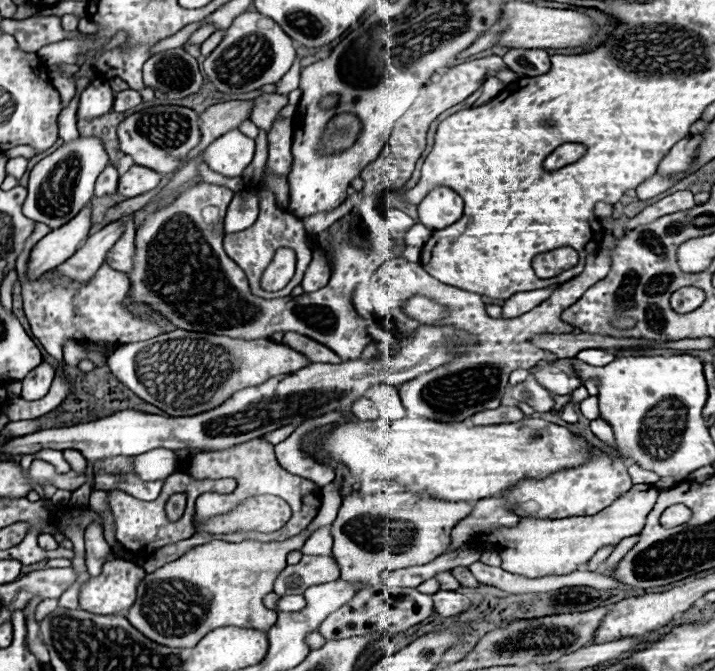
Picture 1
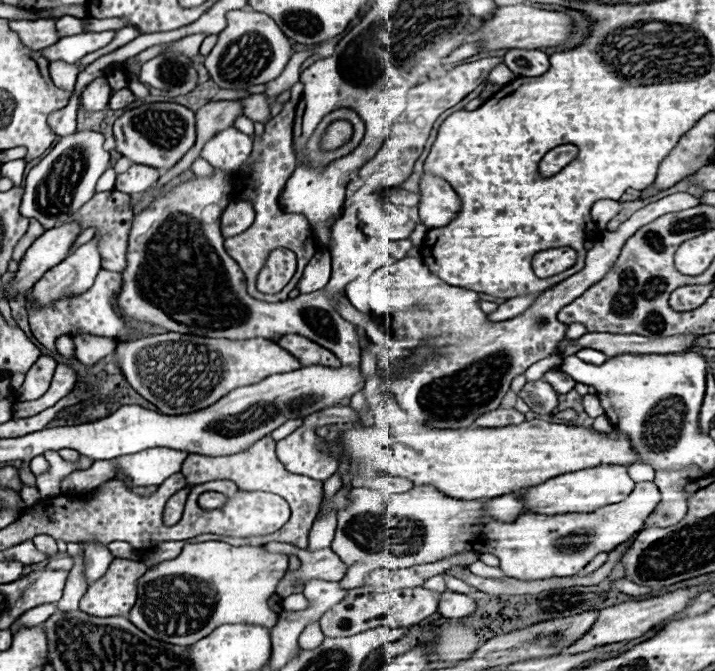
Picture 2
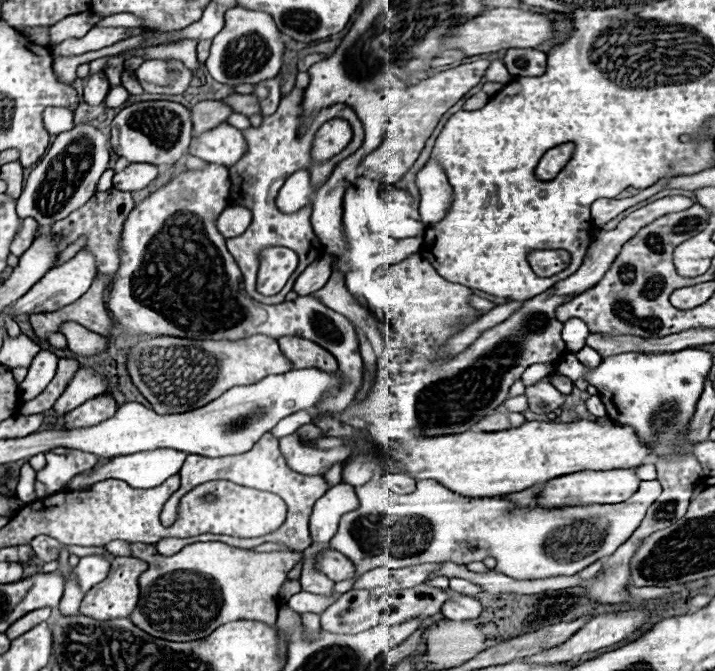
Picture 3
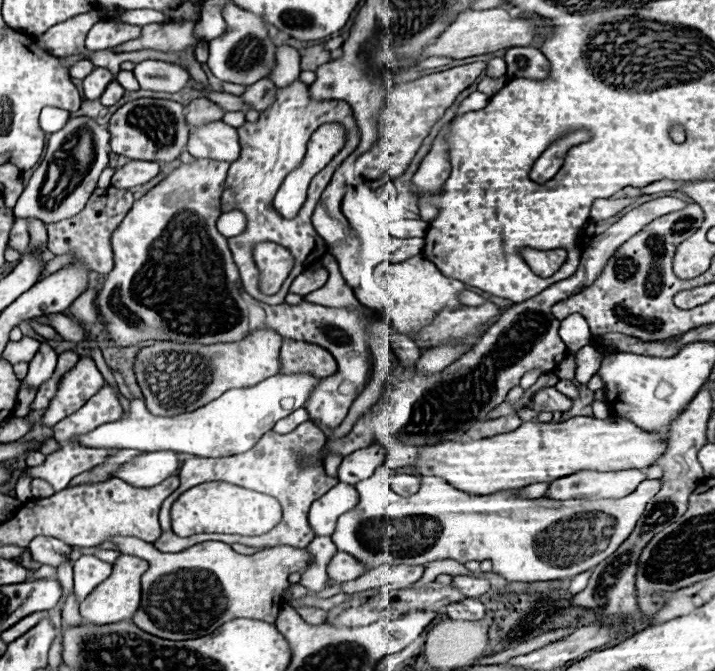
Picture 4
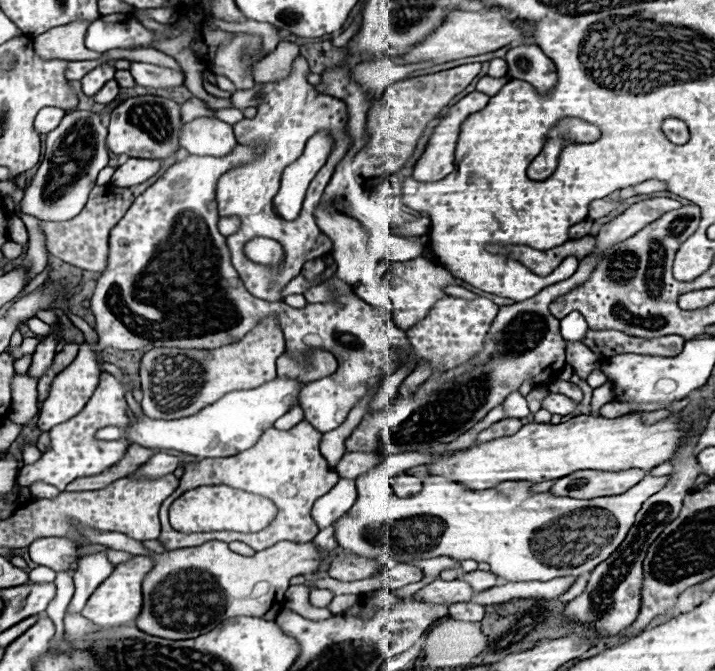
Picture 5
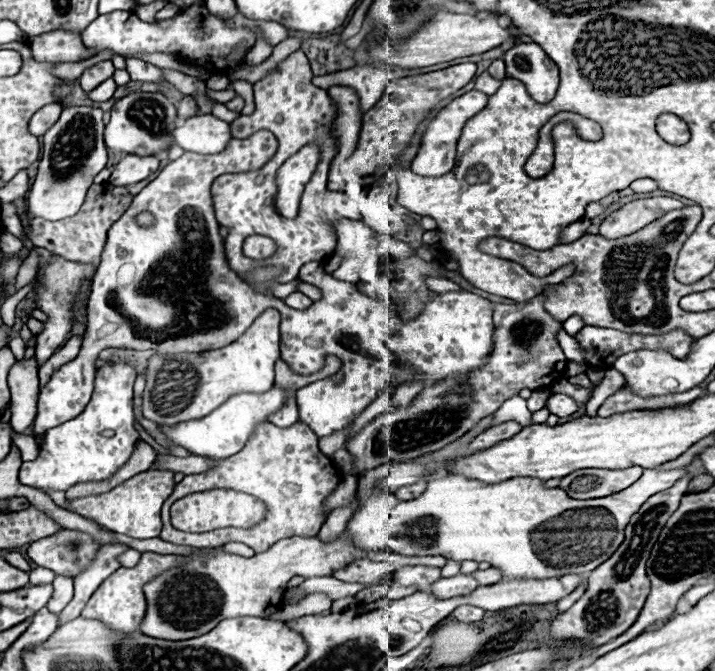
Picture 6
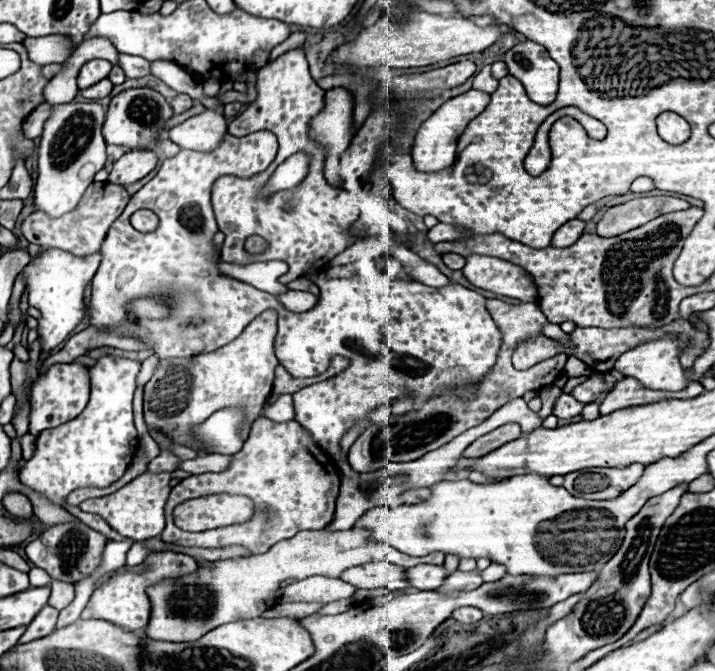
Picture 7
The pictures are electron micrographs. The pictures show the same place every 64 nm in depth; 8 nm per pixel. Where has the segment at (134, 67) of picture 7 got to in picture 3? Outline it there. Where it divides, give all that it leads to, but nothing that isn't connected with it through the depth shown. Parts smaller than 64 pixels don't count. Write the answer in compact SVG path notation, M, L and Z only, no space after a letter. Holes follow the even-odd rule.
M146 60L136 78L150 94L184 94L194 74L180 60Z

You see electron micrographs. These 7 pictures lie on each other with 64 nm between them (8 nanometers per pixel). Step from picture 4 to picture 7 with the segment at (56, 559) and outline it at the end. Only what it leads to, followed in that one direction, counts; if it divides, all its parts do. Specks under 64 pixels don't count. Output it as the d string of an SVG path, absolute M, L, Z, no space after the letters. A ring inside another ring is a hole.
M56 524L48 532L44 532L44 536L26 546L26 556L34 566L44 568L54 580L74 584L76 580L82 580L84 576L88 576L88 572L94 572L98 568L106 542L106 536L88 528L86 524Z

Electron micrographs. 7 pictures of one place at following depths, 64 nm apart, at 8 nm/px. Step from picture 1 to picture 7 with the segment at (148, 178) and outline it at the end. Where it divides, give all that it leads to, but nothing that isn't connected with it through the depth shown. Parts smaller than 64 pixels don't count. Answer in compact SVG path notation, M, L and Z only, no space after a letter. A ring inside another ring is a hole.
M152 150L144 152L126 152L118 162L114 162L114 168L110 172L108 182L112 184L134 184L142 180L146 174L150 174L158 164L158 158Z

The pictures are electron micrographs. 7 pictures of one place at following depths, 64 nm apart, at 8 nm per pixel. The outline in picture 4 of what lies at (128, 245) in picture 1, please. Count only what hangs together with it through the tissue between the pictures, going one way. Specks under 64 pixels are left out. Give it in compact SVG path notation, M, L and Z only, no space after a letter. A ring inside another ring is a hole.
M96 188L96 192L90 196L86 208L82 212L78 212L76 216L68 218L68 220L60 220L56 224L48 224L48 250L54 256L66 254L66 252L74 252L74 260L84 260L84 264L88 268L92 268L98 274L108 274L114 268L114 254L112 254L112 234L114 230L120 226L120 222L124 220L124 216L130 212L134 204L132 192L124 192L120 188L106 188L100 190Z

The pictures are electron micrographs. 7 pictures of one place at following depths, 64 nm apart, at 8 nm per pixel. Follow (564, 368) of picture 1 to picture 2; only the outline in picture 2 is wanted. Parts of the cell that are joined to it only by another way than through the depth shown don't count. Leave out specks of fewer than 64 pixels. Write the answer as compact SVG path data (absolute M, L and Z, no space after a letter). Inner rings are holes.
M552 368L552 370L548 370L544 376L542 376L542 380L546 380L558 394L568 394L570 390L574 390L574 386L576 386L576 380L572 380L566 372L562 372L560 368Z

